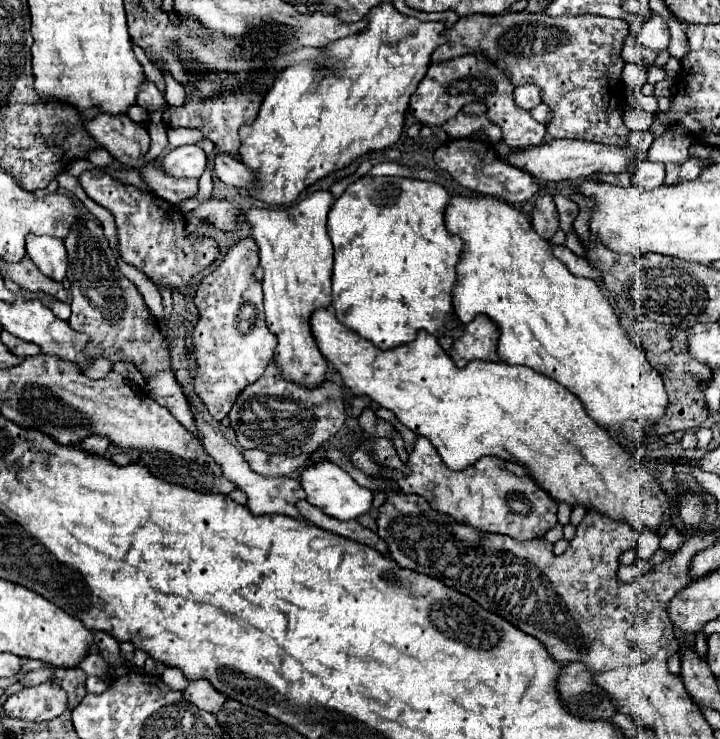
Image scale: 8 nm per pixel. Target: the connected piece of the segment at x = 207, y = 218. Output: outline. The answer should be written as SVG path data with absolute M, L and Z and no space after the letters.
M210 198L208 202L204 202L202 206L192 211L192 220L188 224L192 223L197 227L199 222L212 222L220 230L234 230L236 228L236 208L228 202Z

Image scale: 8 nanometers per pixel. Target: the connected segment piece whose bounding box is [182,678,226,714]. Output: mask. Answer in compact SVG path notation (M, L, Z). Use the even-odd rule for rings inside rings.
M192 680L188 682L186 690L182 692L184 694L184 700L196 704L200 710L206 710L206 712L212 712L216 714L220 710L220 704L224 704L226 696L220 694L208 680Z

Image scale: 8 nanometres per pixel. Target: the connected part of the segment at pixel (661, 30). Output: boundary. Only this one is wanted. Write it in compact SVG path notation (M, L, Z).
M652 16L640 30L638 34L638 42L658 54L666 52L668 50L668 44L670 44L670 32L668 32L668 26L662 22L662 18L658 16Z

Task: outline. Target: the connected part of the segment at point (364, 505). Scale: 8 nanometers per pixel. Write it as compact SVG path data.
M324 460L316 466L308 466L300 476L298 476L304 492L306 492L306 500L314 506L318 506L324 514L338 518L338 520L356 520L362 514L366 514L372 506L372 492L368 488L358 486L350 474L346 470L342 470L338 464Z

